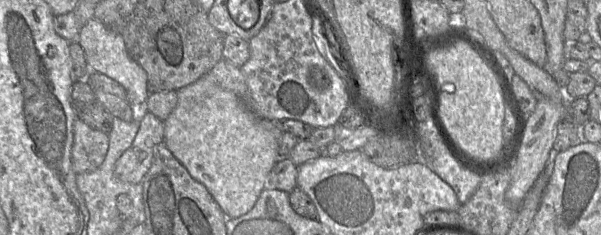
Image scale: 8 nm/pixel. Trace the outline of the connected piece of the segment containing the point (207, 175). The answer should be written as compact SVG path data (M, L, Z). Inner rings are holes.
M209 73L177 90L177 104L164 122L164 142L189 174L203 184L226 218L248 213L268 186L268 176L279 157L280 124L257 116L233 92L221 88Z

